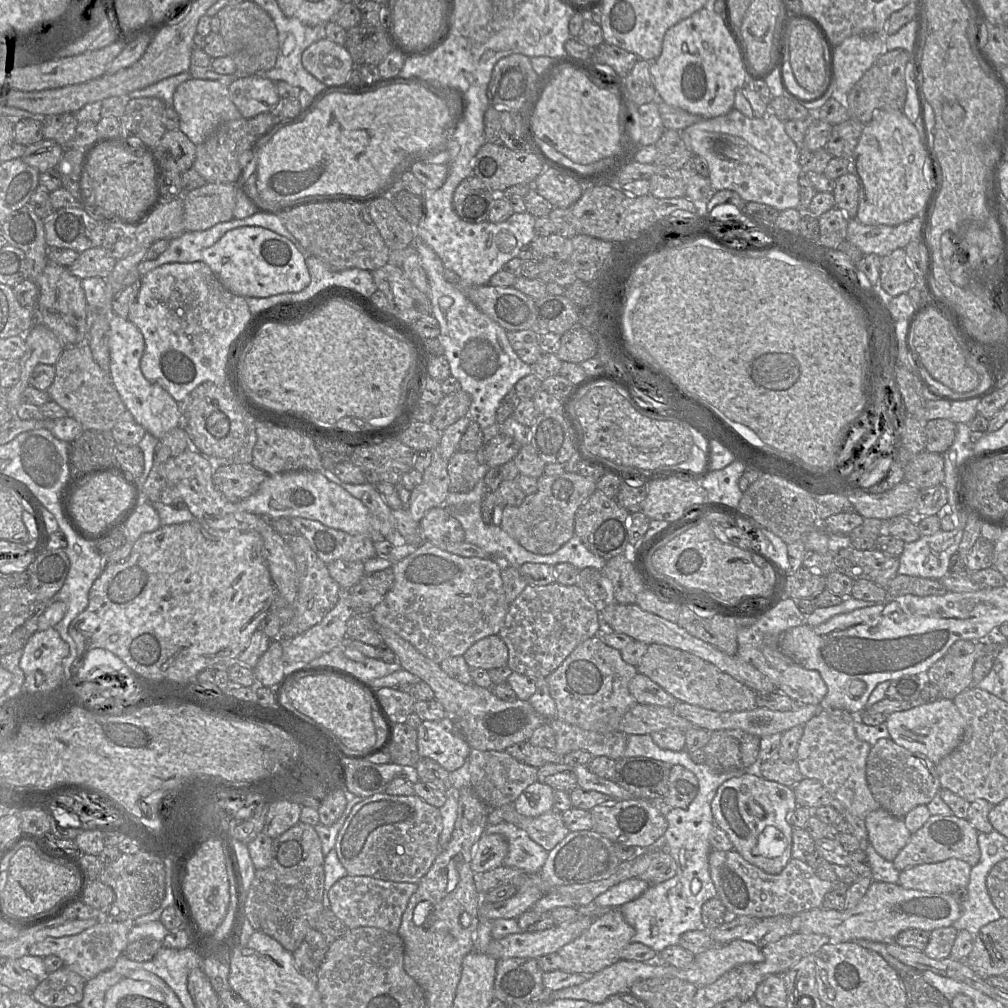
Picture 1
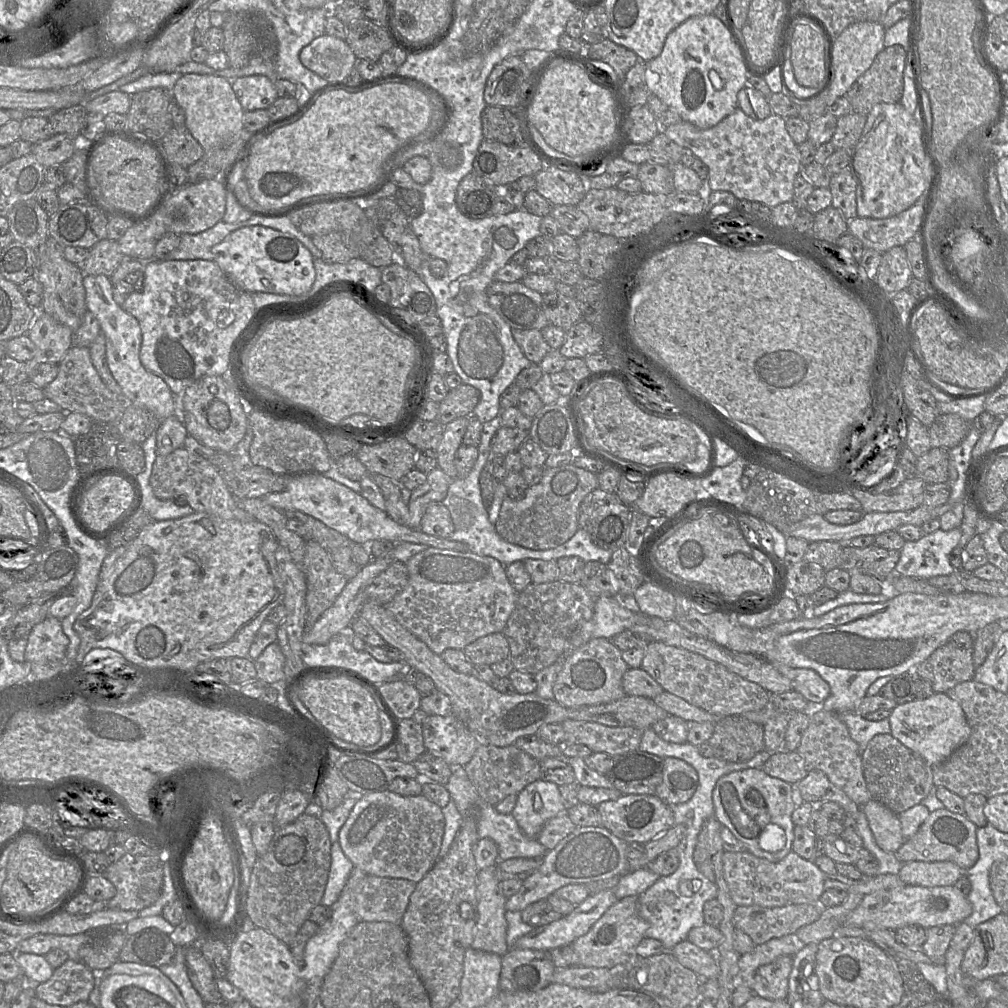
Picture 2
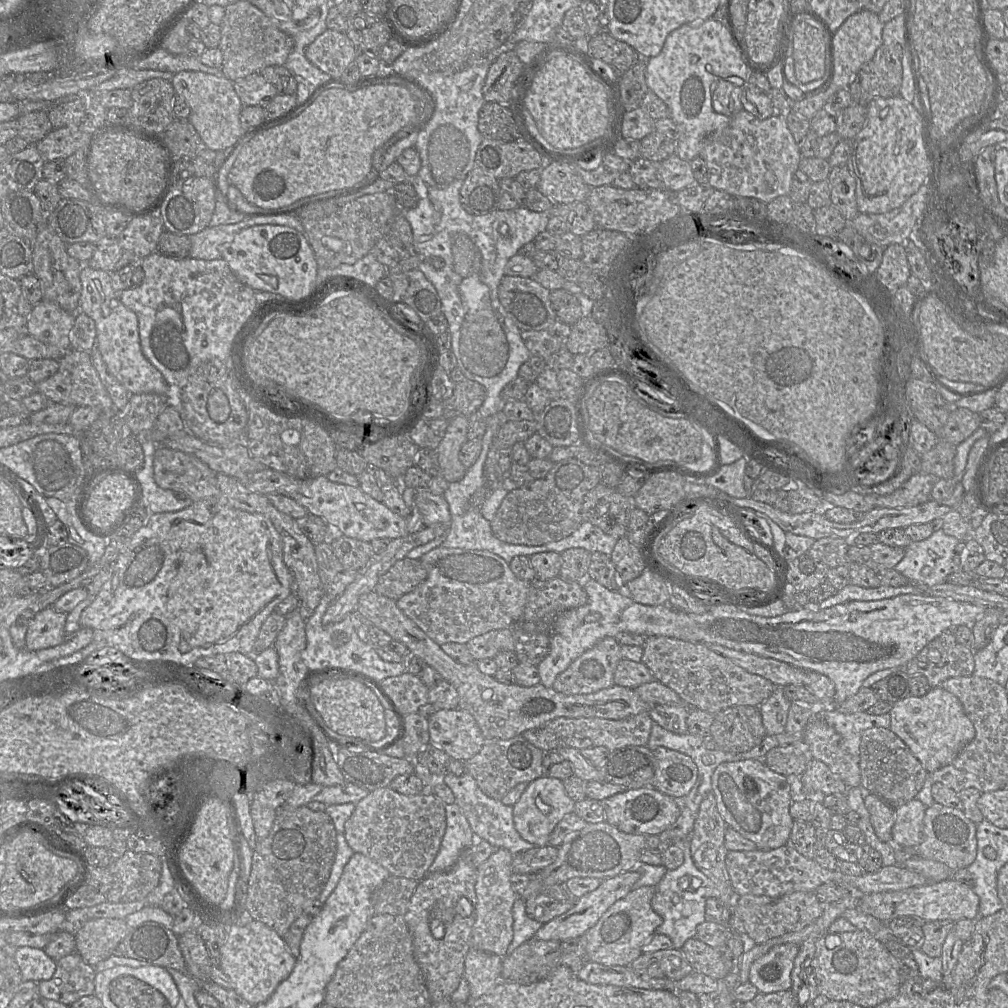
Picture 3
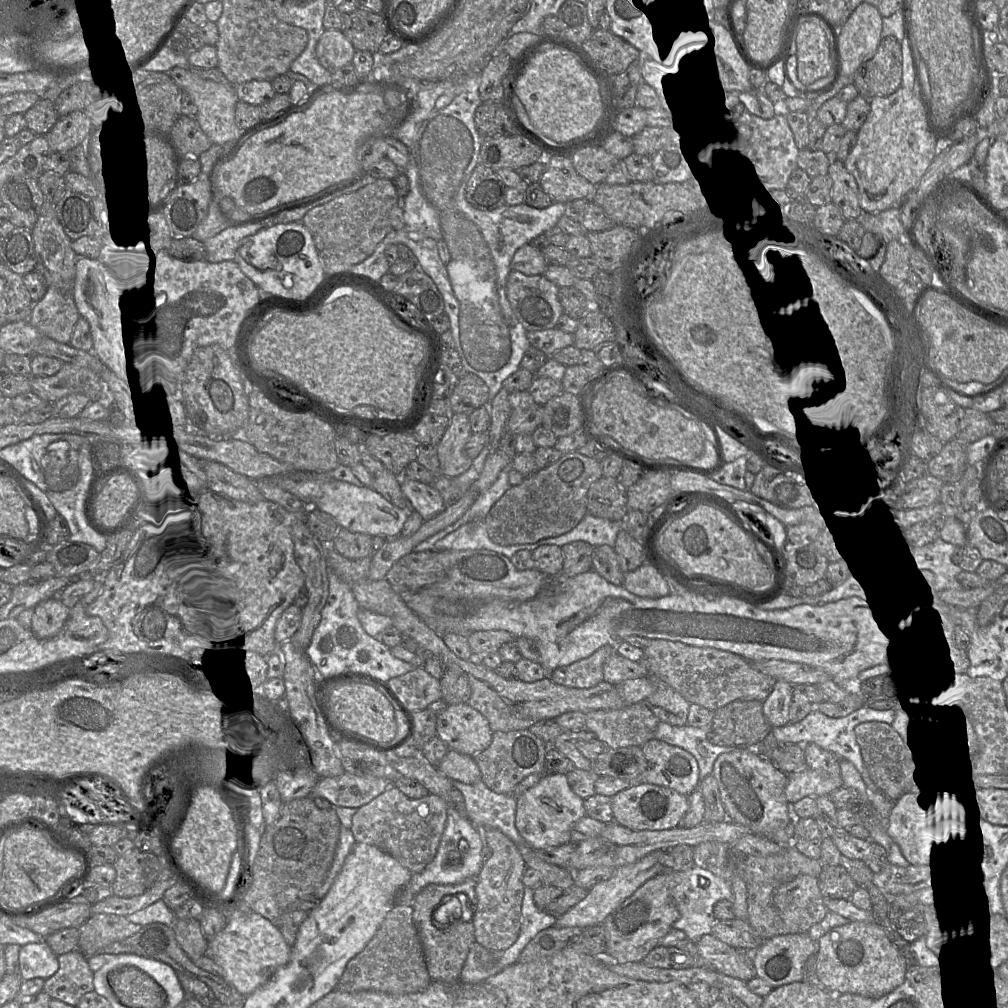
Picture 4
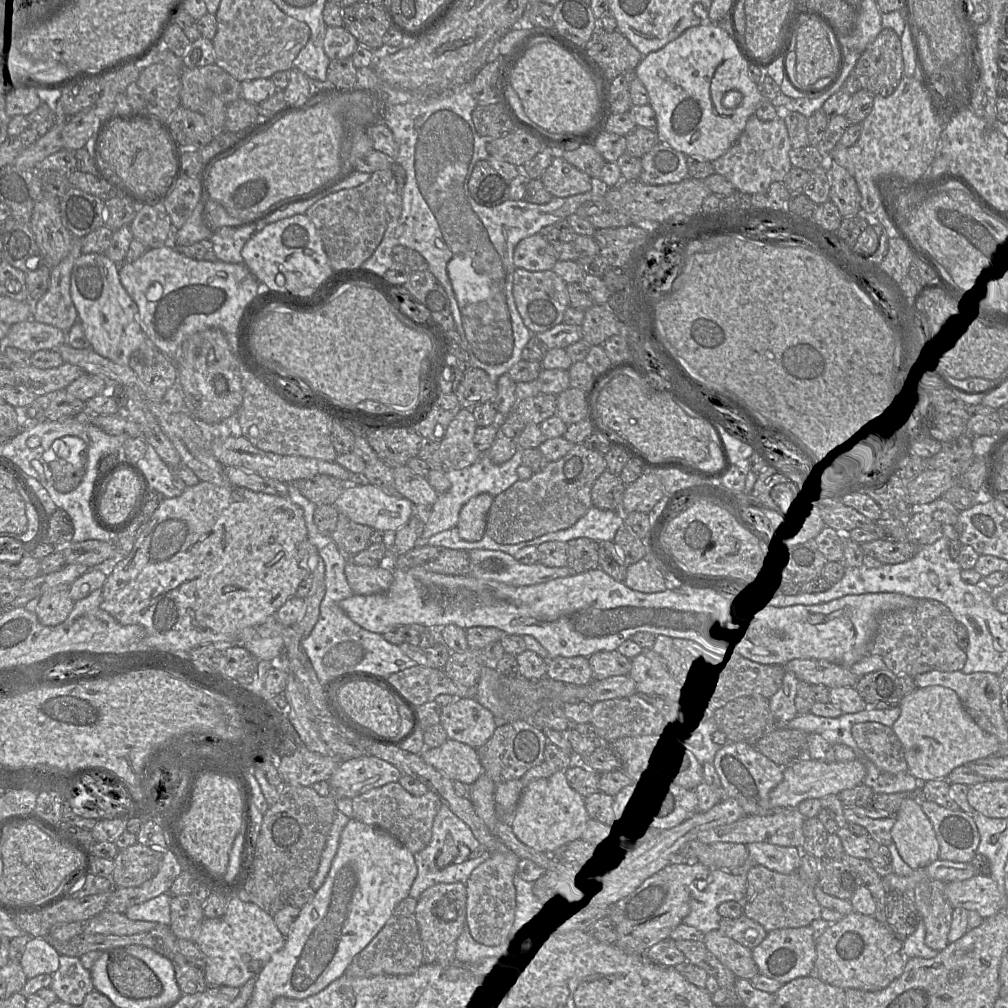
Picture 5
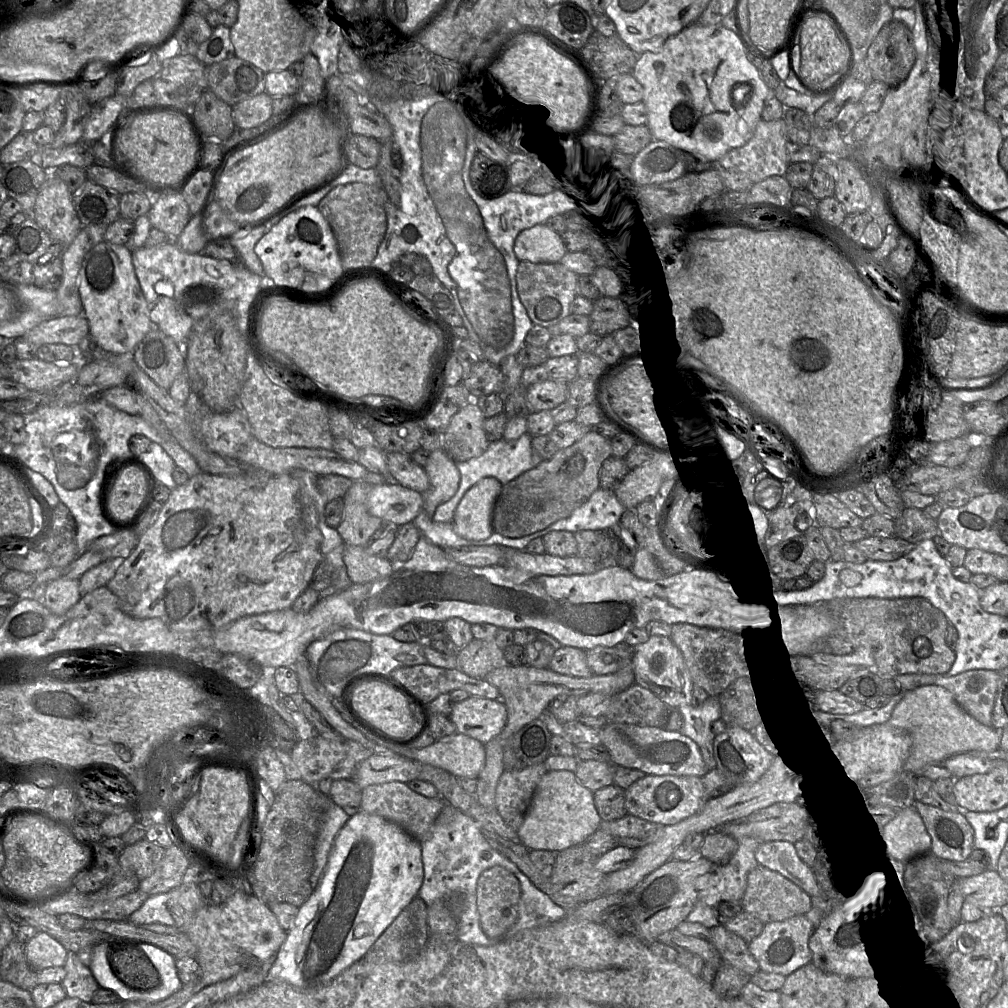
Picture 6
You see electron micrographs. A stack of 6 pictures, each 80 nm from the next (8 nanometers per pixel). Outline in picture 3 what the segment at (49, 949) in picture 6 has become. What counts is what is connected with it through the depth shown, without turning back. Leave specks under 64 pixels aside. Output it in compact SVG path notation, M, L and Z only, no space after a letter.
M23 946L11 951L20 968L23 982L46 981L51 979L56 971L56 961L49 957L44 949Z

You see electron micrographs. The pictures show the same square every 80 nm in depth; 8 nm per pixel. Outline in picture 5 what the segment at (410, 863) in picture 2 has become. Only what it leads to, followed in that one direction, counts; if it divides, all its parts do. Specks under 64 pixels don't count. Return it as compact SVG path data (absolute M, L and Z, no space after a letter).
M399 782L371 789L352 799L355 820L390 833L413 854L430 843L433 822L441 805L442 800L434 791L429 790L419 797L413 796Z

